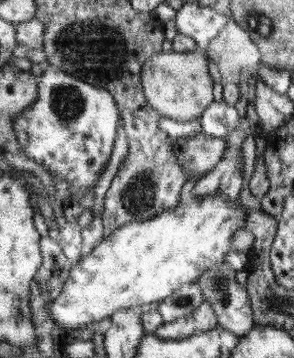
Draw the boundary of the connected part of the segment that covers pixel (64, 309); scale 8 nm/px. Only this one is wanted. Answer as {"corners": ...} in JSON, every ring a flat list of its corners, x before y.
{"corners":[[206,194,187,197,156,218,122,225,72,267,62,294,49,304,51,318,62,330,89,328,90,324,111,318,124,308,138,309,144,304,162,302,184,283,197,281,209,268,226,260,226,254,232,250,232,236,240,226,246,227,250,211,252,209,237,204,236,198,231,200,221,194]]}

